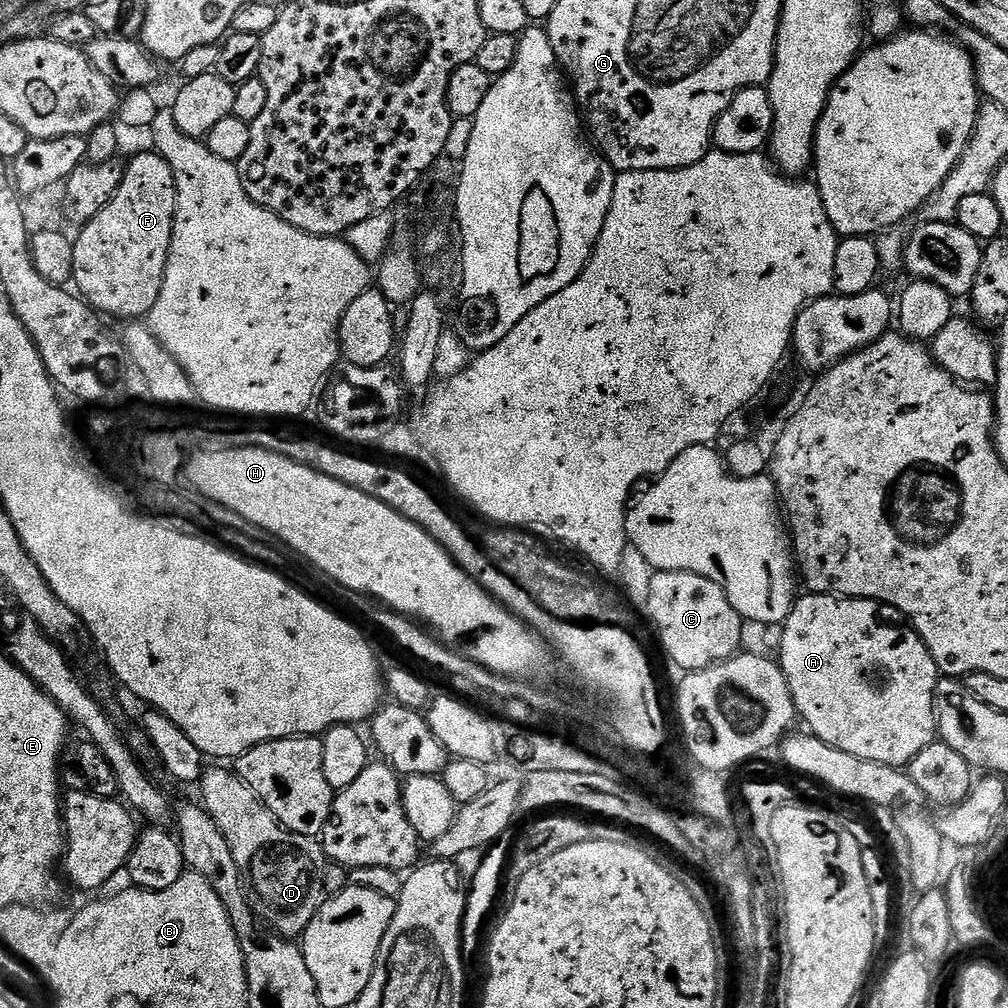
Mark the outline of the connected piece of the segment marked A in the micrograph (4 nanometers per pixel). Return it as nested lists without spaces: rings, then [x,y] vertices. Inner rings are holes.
[[[804,594],[797,599],[790,614],[784,619],[782,631],[778,637],[780,656],[778,663],[784,671],[792,701],[796,707],[797,717],[808,723],[807,731],[817,736],[822,742],[842,750],[846,754],[854,754],[854,758],[866,758],[870,762],[885,764],[891,768],[903,769],[927,744],[937,739],[936,715],[934,714],[934,698],[936,697],[936,681],[938,669],[930,650],[922,642],[922,638],[911,626],[903,623],[891,624],[880,617],[881,605],[874,600],[857,600],[855,598],[841,598],[835,594]]]

